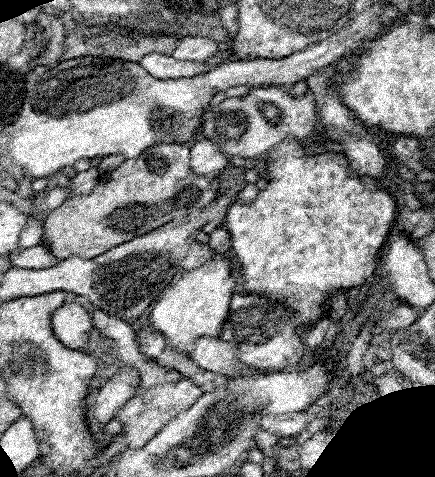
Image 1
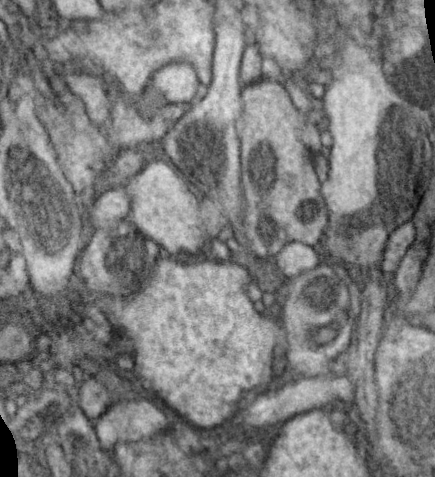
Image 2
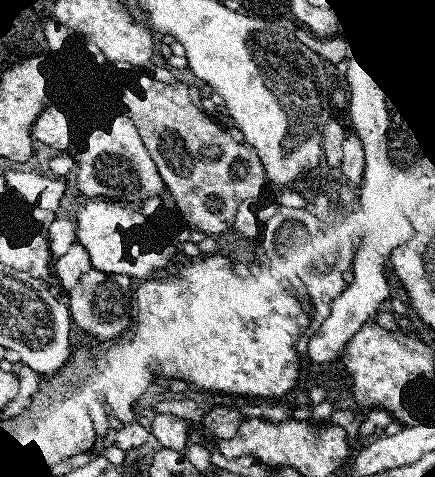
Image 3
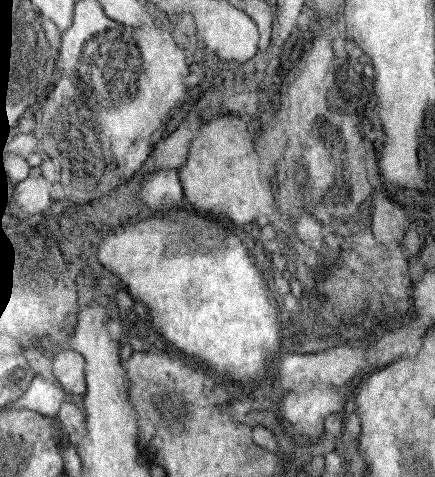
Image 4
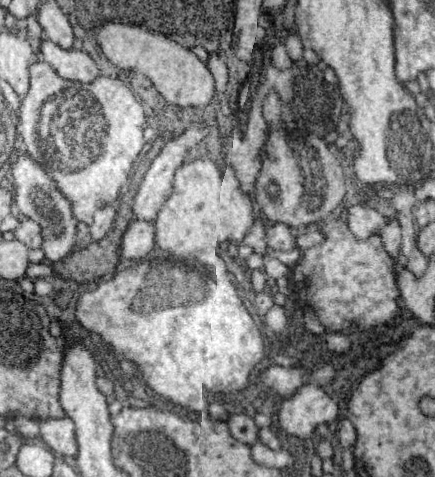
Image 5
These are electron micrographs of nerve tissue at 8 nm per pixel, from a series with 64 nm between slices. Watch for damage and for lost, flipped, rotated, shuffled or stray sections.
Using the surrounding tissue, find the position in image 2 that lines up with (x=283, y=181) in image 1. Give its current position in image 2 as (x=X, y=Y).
(x=255, y=327)

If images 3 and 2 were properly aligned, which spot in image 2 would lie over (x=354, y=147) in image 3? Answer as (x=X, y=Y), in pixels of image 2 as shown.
(x=417, y=255)

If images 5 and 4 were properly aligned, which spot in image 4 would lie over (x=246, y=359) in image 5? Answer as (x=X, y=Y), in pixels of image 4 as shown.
(x=258, y=342)

